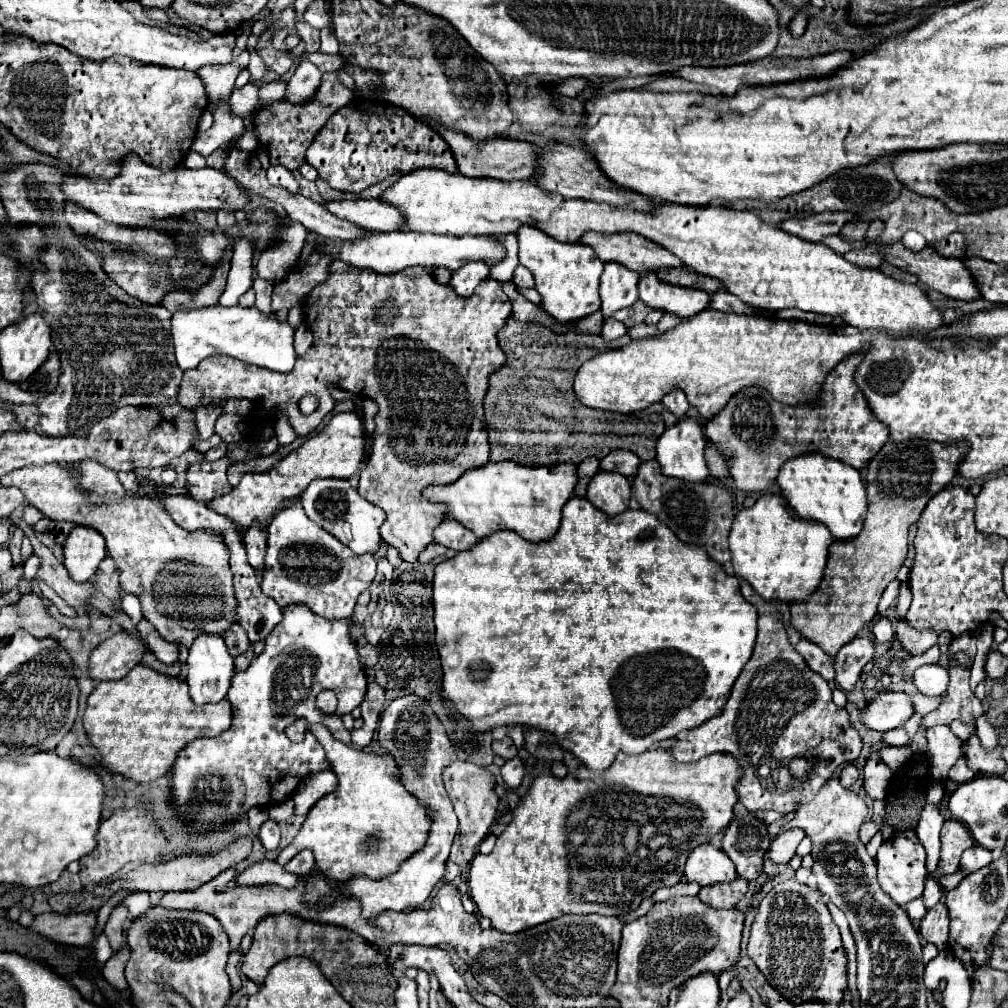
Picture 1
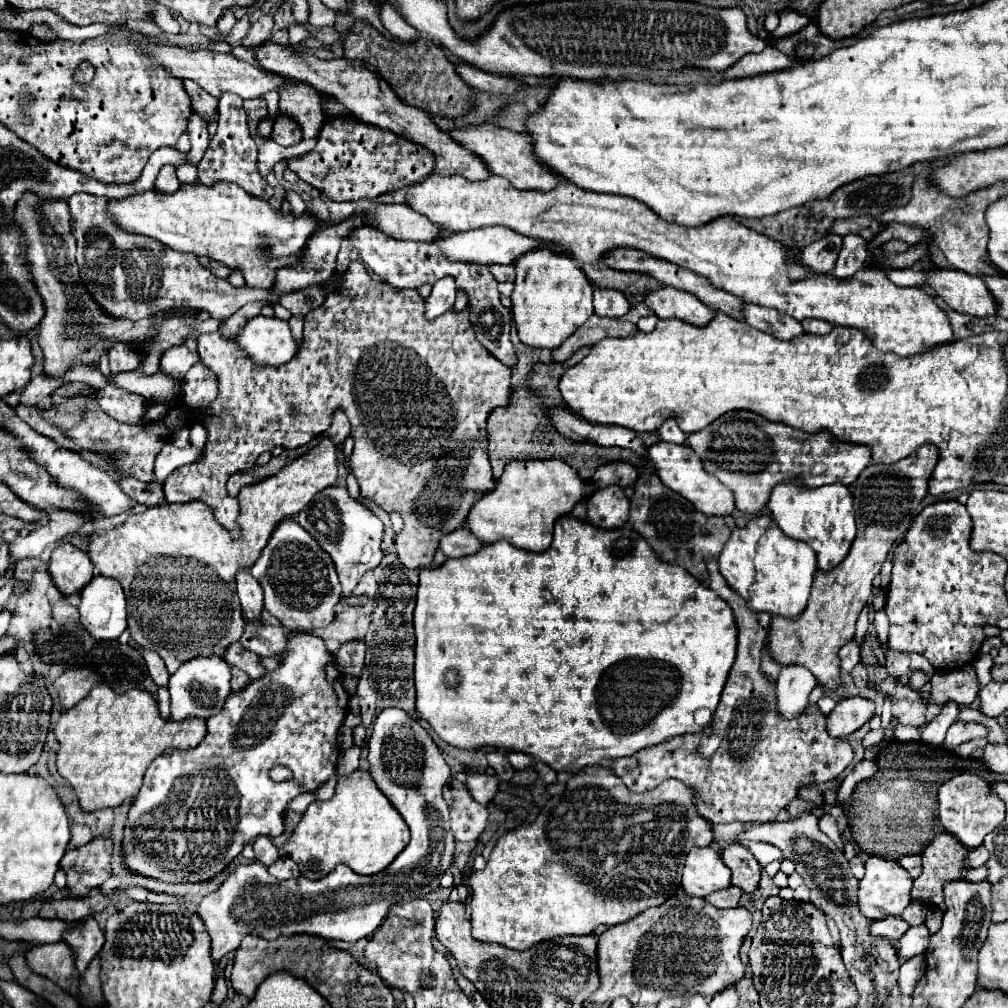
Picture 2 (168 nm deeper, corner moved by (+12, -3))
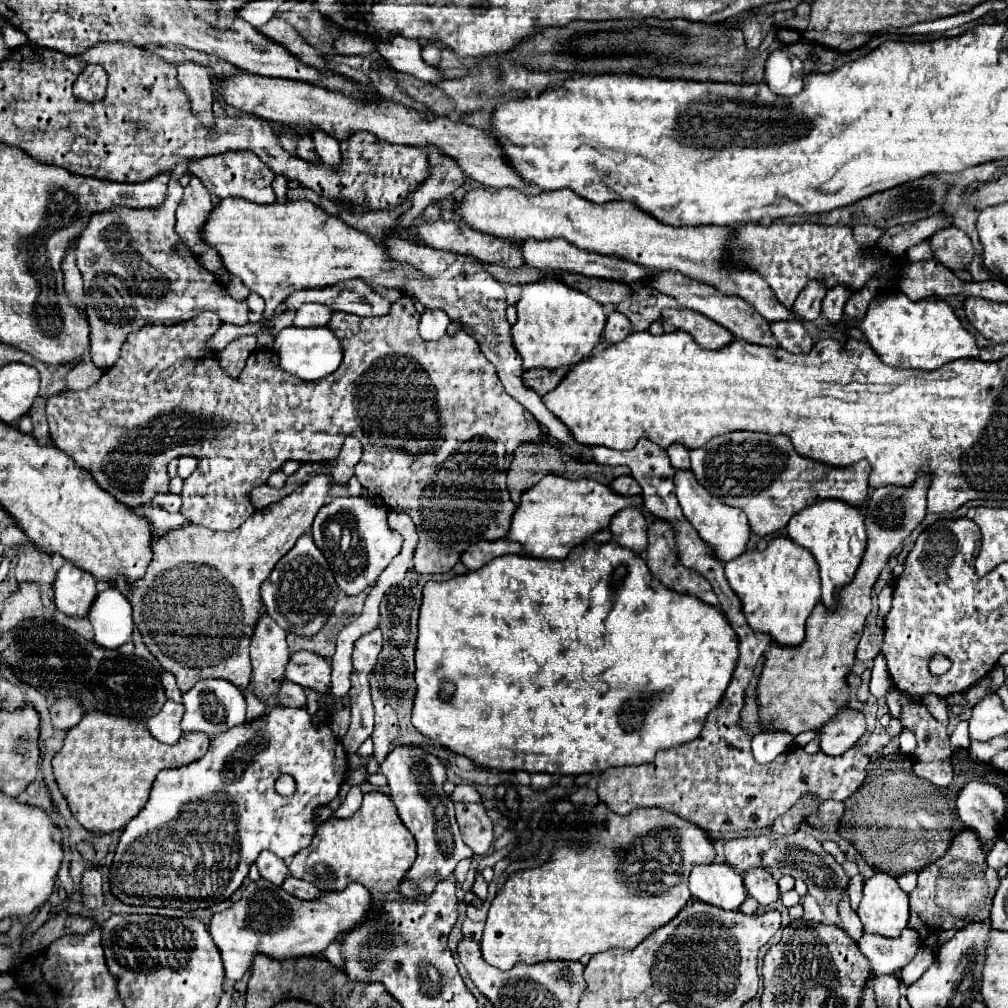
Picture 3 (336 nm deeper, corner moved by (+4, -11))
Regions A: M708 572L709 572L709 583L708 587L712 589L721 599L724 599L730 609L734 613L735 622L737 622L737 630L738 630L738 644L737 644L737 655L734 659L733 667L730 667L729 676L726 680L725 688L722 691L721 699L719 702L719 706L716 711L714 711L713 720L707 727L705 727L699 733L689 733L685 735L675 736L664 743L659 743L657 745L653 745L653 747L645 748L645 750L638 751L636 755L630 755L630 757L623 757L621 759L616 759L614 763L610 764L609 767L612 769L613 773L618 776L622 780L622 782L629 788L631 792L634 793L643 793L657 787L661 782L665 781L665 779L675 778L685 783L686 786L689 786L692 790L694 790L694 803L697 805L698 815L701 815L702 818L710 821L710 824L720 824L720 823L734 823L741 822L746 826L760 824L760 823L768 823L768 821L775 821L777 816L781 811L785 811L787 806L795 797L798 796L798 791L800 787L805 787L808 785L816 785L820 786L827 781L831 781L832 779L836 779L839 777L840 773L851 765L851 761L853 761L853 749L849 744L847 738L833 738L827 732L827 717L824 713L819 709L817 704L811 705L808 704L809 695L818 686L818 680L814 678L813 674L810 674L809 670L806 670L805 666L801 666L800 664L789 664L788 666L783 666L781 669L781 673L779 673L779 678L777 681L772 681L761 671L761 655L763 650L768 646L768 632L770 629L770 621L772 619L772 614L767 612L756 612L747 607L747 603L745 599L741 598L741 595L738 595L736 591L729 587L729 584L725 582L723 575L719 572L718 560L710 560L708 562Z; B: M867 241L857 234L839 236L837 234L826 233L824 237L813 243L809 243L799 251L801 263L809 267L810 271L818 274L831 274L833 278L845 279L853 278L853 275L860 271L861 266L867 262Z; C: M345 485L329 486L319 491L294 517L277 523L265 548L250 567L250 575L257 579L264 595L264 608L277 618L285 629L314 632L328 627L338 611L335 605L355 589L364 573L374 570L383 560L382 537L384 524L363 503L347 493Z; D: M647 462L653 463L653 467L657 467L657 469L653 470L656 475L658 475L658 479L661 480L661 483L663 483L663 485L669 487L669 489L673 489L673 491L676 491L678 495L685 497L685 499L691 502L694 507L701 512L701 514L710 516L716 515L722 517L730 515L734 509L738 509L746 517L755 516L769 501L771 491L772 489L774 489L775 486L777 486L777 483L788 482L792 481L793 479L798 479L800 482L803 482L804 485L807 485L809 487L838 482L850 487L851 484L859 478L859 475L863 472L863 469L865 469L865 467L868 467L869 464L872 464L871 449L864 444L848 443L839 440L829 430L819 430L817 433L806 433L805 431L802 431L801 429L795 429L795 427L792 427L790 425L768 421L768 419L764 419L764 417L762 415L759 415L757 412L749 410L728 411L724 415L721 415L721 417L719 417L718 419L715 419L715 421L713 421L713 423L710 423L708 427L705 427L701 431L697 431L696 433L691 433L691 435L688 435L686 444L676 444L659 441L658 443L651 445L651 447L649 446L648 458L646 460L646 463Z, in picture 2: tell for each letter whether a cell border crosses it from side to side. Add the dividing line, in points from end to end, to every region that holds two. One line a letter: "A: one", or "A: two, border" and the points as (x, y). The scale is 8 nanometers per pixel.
A: two, border (776, 681), (775, 704), (781, 716), (796, 717), (807, 703)
B: two, border (843, 236), (841, 248), (830, 273)
C: two, border (292, 518), (330, 556), (343, 597)
D: two, border (686, 444), (696, 454), (701, 461), (701, 465), (732, 493), (736, 508)

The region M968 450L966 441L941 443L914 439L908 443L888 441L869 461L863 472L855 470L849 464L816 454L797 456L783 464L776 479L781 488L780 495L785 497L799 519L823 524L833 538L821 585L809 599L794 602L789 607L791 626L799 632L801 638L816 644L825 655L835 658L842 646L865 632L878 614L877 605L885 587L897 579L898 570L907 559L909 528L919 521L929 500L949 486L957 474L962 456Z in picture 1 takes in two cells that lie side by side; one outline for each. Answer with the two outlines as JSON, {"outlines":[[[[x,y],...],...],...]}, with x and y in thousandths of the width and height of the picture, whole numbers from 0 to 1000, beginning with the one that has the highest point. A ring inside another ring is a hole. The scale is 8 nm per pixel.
{"outlines":[[[[907,436],[901,439],[881,438],[876,444],[862,457],[856,466],[856,477],[859,483],[861,506],[854,529],[839,538],[826,537],[822,544],[821,556],[814,580],[812,581],[800,596],[788,597],[785,605],[785,621],[793,627],[795,633],[810,639],[818,650],[828,653],[835,641],[856,629],[866,613],[871,609],[870,600],[878,582],[890,574],[892,563],[900,555],[902,524],[912,517],[914,509],[922,496],[931,488],[941,482],[949,470],[949,463],[961,442],[958,438],[939,438],[937,439]]],[[[816,451],[791,452],[777,460],[770,479],[775,484],[774,491],[779,493],[789,511],[795,516],[819,522],[826,537],[846,536],[857,524],[861,498],[856,470],[842,460],[819,455]]]]}

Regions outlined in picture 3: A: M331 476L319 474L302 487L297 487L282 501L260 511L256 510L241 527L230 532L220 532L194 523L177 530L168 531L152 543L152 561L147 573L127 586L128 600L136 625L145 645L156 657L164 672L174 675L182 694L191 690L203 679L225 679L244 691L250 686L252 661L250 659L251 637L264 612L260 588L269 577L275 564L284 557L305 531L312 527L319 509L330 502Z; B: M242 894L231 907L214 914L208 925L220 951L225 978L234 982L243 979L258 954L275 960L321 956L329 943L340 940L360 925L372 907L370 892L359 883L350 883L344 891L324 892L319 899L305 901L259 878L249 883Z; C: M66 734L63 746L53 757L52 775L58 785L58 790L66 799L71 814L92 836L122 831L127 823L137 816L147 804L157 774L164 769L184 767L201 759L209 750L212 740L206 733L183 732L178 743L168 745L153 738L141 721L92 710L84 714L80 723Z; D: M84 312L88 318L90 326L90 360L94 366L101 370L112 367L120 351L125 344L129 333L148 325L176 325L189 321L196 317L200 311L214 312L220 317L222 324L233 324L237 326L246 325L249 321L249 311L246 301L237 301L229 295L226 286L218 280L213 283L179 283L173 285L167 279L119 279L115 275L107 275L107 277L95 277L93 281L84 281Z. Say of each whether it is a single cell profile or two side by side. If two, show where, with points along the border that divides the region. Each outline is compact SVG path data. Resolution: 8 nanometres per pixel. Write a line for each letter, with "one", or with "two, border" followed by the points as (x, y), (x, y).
A: one
B: one
C: one
D: one

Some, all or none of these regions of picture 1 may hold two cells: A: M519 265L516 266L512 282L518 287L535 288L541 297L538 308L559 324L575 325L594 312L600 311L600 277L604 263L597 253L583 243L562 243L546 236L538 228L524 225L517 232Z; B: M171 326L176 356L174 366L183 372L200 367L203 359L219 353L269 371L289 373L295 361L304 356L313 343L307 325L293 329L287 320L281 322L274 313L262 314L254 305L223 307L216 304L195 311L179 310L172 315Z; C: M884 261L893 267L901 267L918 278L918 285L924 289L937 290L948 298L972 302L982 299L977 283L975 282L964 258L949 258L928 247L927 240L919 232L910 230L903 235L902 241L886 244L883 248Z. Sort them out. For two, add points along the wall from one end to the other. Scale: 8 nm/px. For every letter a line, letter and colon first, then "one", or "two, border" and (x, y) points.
A: two, border (520, 264), (533, 277), (534, 287)
B: two, border (295, 329), (293, 347), (298, 357)
C: two, border (902, 241), (912, 251), (927, 247)

